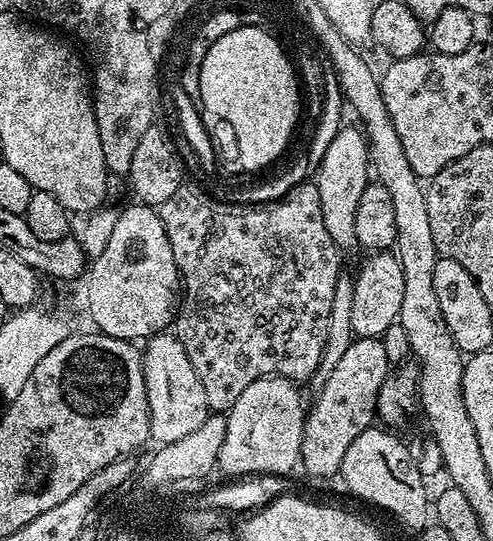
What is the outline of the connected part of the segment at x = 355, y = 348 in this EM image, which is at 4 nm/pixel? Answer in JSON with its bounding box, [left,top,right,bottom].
[301,338,391,478]

